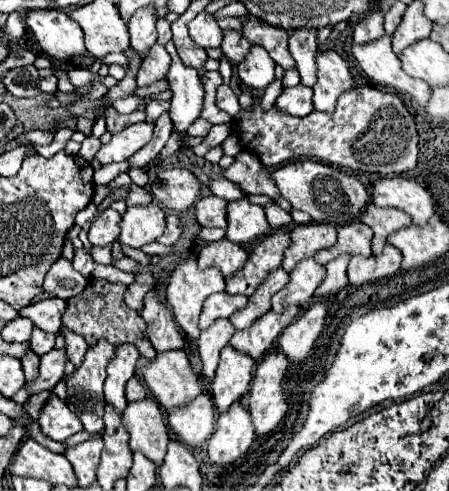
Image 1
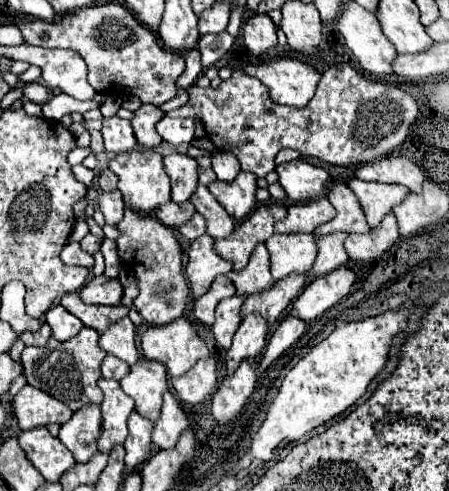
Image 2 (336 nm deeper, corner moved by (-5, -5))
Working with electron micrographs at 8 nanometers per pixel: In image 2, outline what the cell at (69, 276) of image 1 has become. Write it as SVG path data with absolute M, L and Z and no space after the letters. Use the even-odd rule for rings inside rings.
M73 239L61 251L61 261L65 261L67 265L81 265L81 267L87 267L87 269L93 267L93 257L89 253L85 253L81 249L81 245Z

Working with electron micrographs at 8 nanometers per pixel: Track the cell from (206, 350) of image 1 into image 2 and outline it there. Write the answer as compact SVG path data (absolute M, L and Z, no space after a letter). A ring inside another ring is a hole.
M233 295L227 297L225 301L219 301L217 309L215 309L215 323L213 323L213 333L217 343L223 349L231 347L231 339L241 323L241 305L243 305L241 295Z

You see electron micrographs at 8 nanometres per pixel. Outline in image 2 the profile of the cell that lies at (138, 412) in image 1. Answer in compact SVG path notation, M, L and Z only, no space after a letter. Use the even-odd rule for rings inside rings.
M139 359L137 365L131 365L125 379L121 379L121 389L135 401L135 409L157 421L163 403L163 391L167 391L167 373L165 365L159 361Z

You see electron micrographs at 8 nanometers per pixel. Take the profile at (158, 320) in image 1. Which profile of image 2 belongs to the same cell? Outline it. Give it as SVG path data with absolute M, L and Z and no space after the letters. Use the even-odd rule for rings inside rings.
M127 207L117 229L121 231L121 237L115 239L117 255L121 263L123 259L133 261L133 275L139 287L139 295L135 297L135 307L139 315L149 325L167 325L173 319L181 317L187 305L189 287L181 269L181 245L177 243L173 231L161 225L161 221L157 221L153 215L141 217L141 213L133 213L133 209Z

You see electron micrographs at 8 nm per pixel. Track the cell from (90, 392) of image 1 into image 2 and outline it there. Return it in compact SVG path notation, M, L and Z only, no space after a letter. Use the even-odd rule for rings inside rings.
M83 327L77 337L71 337L69 341L57 341L55 337L49 337L47 345L43 347L25 347L21 353L21 365L27 385L49 393L51 397L67 403L69 409L77 411L87 403L103 401L103 391L97 387L103 357L105 351L99 347L99 333Z

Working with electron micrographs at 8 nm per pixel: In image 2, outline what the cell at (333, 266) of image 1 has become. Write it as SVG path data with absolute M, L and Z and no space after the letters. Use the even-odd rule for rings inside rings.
M329 233L325 237L321 235L315 235L315 241L317 241L317 259L313 263L313 275L325 275L341 265L347 265L349 257L345 253L345 247L343 247L343 241L345 241L347 233Z

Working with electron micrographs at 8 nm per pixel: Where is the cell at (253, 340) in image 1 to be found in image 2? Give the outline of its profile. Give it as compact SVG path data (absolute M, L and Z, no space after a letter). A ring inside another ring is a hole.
M285 277L281 281L275 281L273 287L261 291L261 293L253 293L243 301L241 313L249 315L249 313L261 313L269 325L275 325L277 319L281 317L281 313L287 309L287 305L303 291L307 283L307 277Z

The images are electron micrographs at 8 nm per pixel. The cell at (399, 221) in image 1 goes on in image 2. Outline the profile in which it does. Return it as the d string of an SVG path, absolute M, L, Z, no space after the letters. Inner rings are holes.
M351 179L347 185L357 195L369 227L377 227L383 215L389 213L395 203L401 203L409 193L405 185L385 185L379 181Z

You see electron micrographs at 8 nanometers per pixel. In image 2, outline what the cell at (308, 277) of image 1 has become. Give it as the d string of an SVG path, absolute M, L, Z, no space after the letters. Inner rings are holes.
M273 233L265 245L271 255L271 275L275 281L289 273L309 273L317 257L315 239L309 233Z

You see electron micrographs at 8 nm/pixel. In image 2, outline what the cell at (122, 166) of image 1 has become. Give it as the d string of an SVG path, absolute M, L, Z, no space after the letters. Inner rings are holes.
M141 105L135 111L135 117L131 119L131 125L133 125L133 133L135 133L135 139L137 139L139 147L155 149L163 141L159 137L159 133L155 131L155 125L161 117L165 117L165 113L157 105Z

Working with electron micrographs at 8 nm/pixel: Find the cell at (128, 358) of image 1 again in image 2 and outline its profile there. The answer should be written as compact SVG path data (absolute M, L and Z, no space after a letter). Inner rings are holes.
M129 317L115 321L105 333L101 333L99 345L107 353L113 353L115 357L123 359L129 365L135 365L139 359L137 347L135 347L135 325L131 323Z

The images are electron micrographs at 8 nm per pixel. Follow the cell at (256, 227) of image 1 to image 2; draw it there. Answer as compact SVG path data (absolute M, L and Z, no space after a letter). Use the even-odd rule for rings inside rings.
M241 171L233 181L213 181L209 183L209 191L213 197L225 207L225 211L243 221L257 205L255 191L257 191L257 177L253 173Z

